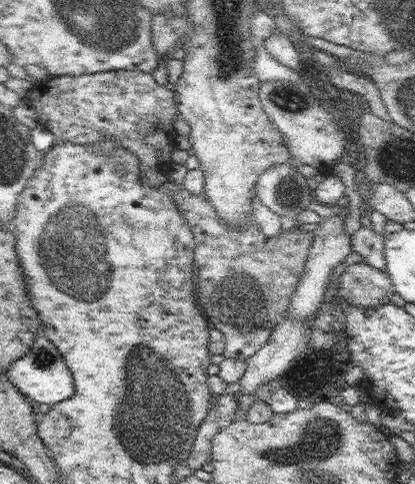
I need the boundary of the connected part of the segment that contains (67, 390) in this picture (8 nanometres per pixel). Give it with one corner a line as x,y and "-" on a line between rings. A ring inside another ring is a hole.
43,333
36,335
34,345
24,353
24,356
8,365
8,379
24,396
30,396
36,402
55,405
74,394
73,374
68,368
61,352
48,340

